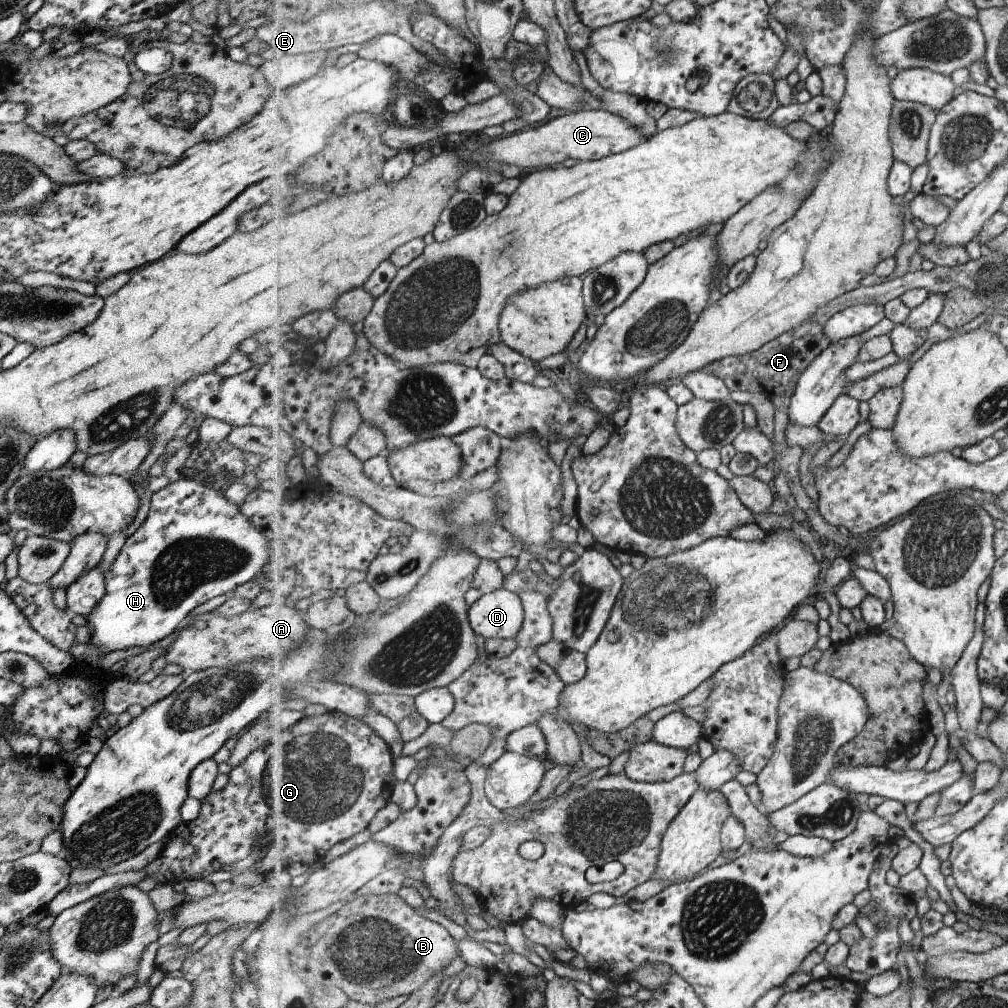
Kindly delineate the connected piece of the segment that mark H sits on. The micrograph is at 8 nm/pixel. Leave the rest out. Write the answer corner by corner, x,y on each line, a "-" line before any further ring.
180,478
177,482
167,484
164,488
151,494
147,518
143,520
139,528
129,538
126,538
121,550
119,550
119,554
115,556
115,560
107,568
107,573
102,574
105,581
106,594
101,598
101,602
97,602
97,606
91,610
91,616
86,618
86,628
89,630
90,635
88,644
99,648
99,650
105,650
105,652
125,650
127,648
135,648
135,646
149,646
153,642
159,642
168,634
173,633
179,627
179,622
195,607
211,600
213,597
227,594
227,592
235,591
239,587
251,583
257,572
261,570
261,566
267,564
269,558
267,550
269,550
269,546
267,546
265,534
259,528
255,528
249,520
246,520
245,516
239,512
238,506
229,503
224,498
223,493
221,490
210,490
193,479

